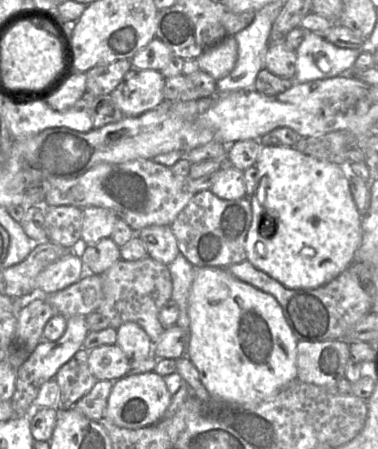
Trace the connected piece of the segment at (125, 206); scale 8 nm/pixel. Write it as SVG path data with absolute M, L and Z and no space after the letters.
M136 159L123 163L99 163L82 175L73 179L49 179L41 184L44 187L46 206L72 205L79 208L90 206L105 207L123 219L134 232L152 225L171 226L178 214L194 196L187 190L187 182L178 180L170 167L155 162L153 159Z

